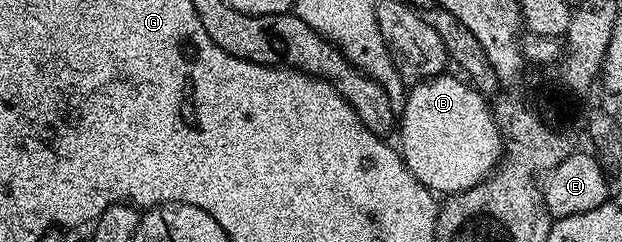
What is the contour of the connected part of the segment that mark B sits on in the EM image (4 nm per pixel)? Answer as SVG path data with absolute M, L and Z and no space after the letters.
M443 73L413 84L405 96L400 112L400 154L406 167L429 191L443 191L443 196L446 197L472 189L476 184L489 179L504 155L504 136L498 129L498 121L487 96L482 95L465 78L459 78L453 79L450 73Z

